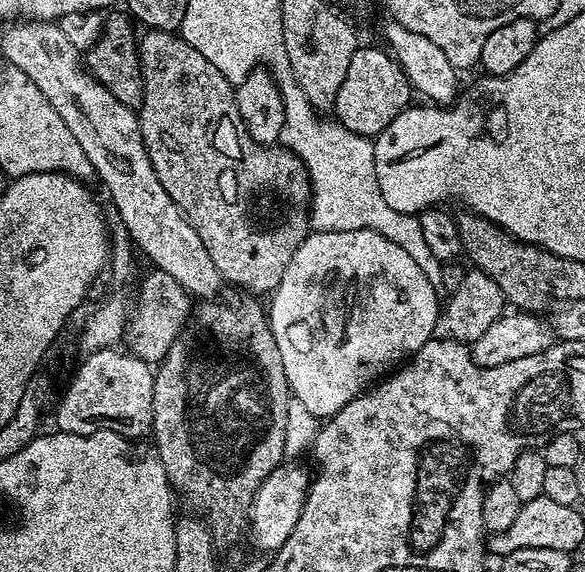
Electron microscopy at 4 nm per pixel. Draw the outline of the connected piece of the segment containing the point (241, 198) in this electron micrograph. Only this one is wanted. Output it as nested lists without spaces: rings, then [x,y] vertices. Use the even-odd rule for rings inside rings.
[[[170,30],[146,31],[147,35],[139,38],[139,63],[143,73],[143,102],[137,107],[139,115],[139,131],[145,144],[145,152],[149,152],[149,160],[153,164],[153,172],[157,172],[157,180],[161,180],[161,188],[169,192],[172,200],[179,205],[183,215],[189,220],[193,232],[201,236],[201,244],[209,251],[209,260],[217,268],[217,272],[223,277],[224,283],[240,286],[240,291],[252,296],[270,295],[281,284],[281,276],[285,276],[285,268],[289,268],[289,260],[301,248],[301,244],[307,239],[309,233],[309,215],[311,212],[311,182],[307,174],[306,164],[302,162],[291,150],[284,149],[283,146],[262,146],[245,128],[241,120],[241,112],[237,112],[237,100],[235,99],[235,86],[193,48],[184,38],[179,37],[178,33]]]

